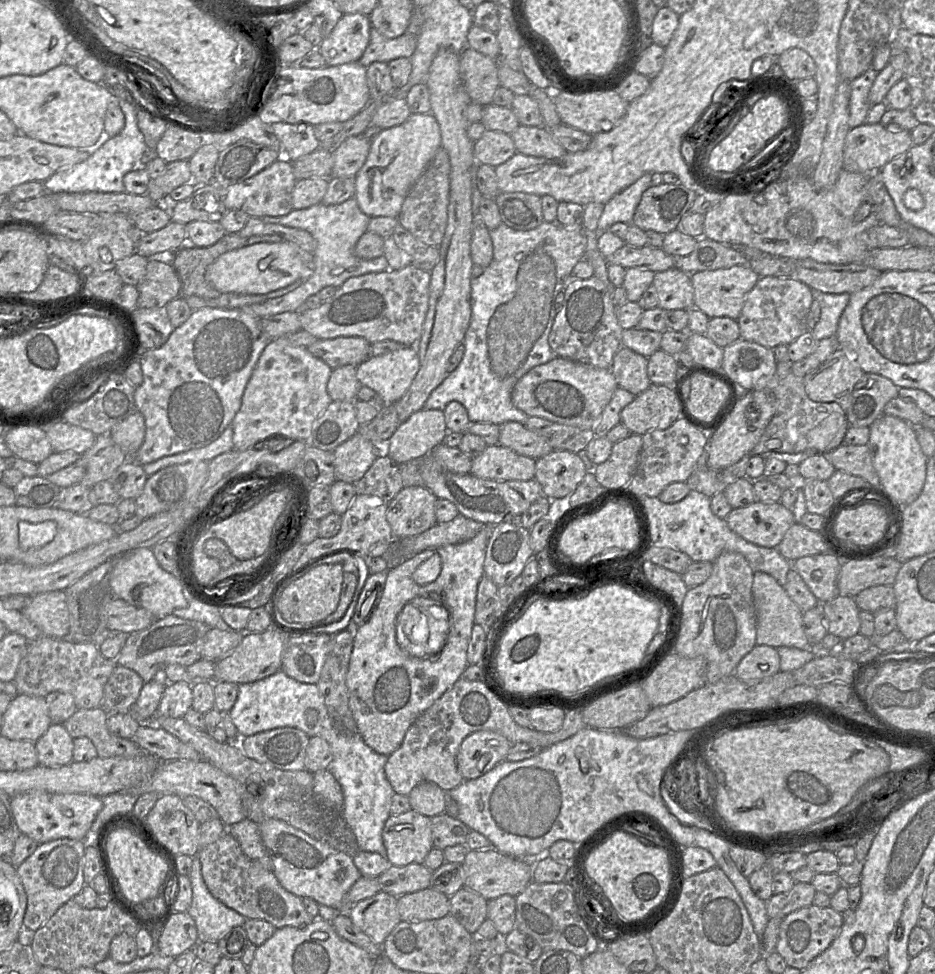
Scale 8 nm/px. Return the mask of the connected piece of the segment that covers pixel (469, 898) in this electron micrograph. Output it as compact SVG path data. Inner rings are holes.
M463 887L450 897L450 915L474 935L487 919L487 905L485 898Z

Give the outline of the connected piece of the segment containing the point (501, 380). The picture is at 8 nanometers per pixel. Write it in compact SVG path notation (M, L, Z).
M546 221L526 231L515 230L502 222L497 228L490 230L490 237L493 259L480 277L471 280L472 315L462 342L465 348L463 358L458 367L432 391L423 409L443 411L451 401L457 401L467 410L471 423L524 424L529 416L513 405L512 390L532 368L558 357L548 342L558 313L555 300L572 281L573 267L585 257L586 237L582 223L581 227L564 227L556 222Z

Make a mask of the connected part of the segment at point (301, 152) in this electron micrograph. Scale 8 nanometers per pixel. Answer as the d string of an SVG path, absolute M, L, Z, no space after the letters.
M273 122L271 127L280 142L281 158L291 162L316 151L320 146L313 125Z

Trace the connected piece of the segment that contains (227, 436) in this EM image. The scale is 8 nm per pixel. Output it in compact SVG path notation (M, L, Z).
M228 426L223 433L207 446L188 450L171 456L166 456L152 463L143 464L142 468L151 476L166 467L189 462L211 461L217 456L233 449L233 428Z

